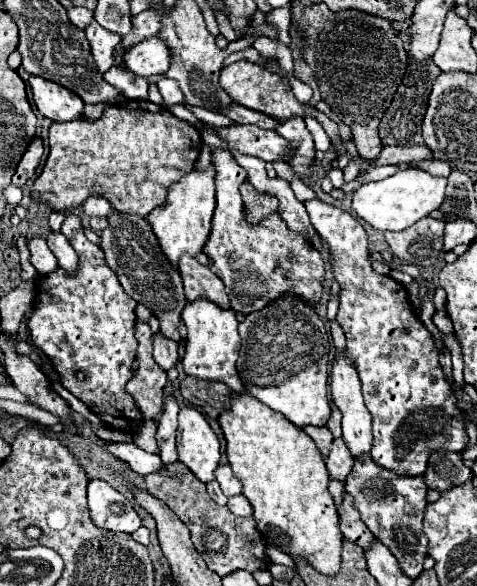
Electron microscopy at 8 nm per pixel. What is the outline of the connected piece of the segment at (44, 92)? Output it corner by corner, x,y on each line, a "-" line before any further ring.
29,76
29,86
33,92
35,106
45,118
65,122
83,116
85,102
69,88
65,90
61,84
57,86
57,82
49,82
37,76

